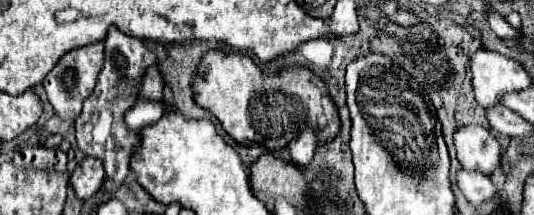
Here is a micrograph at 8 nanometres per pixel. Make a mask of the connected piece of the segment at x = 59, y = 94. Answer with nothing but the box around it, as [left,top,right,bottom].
[43,43,103,123]

